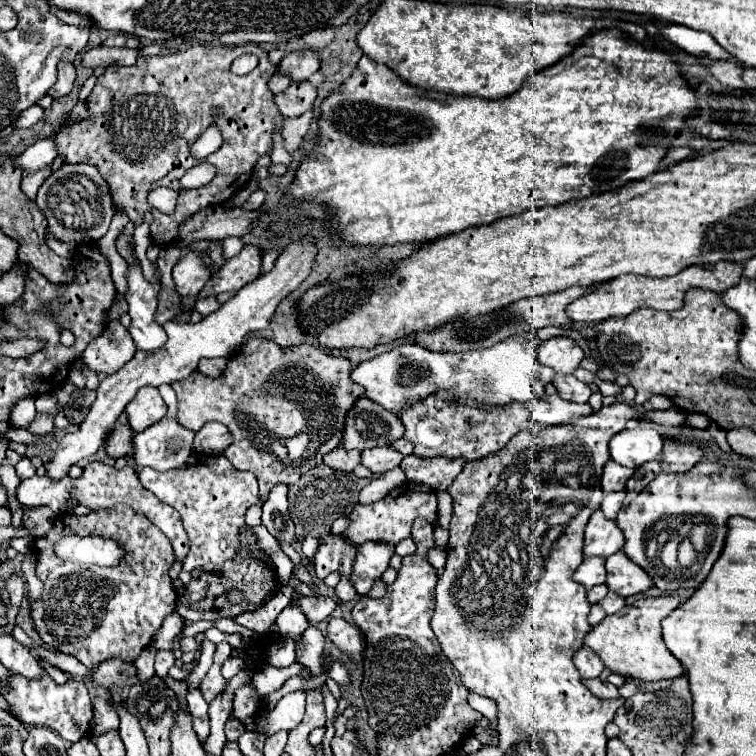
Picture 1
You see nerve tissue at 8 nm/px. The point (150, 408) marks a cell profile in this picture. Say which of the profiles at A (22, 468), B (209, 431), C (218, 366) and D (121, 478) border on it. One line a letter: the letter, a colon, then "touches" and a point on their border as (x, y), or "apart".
A: apart
B: apart
C: apart
D: apart

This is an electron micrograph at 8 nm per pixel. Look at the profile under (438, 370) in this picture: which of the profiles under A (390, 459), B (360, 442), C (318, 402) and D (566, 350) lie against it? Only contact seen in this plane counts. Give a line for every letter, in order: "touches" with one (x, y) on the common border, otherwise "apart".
A: apart
B: touches (380, 405)
C: touches (356, 382)
D: touches (541, 362)

